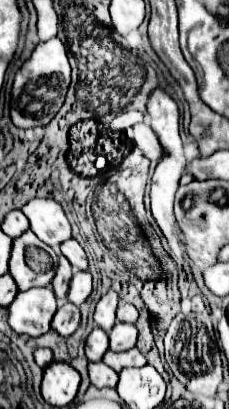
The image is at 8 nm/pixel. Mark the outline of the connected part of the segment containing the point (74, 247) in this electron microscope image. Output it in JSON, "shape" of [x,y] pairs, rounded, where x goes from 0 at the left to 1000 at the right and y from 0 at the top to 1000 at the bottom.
{"shape":[[[293,587],[266,597],[266,621],[310,641],[328,660],[380,660],[380,626],[336,587]]]}

